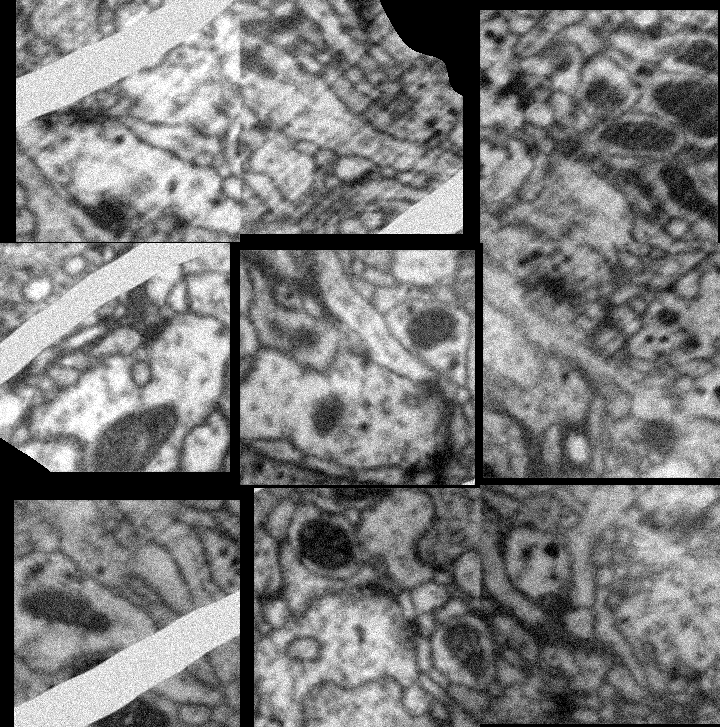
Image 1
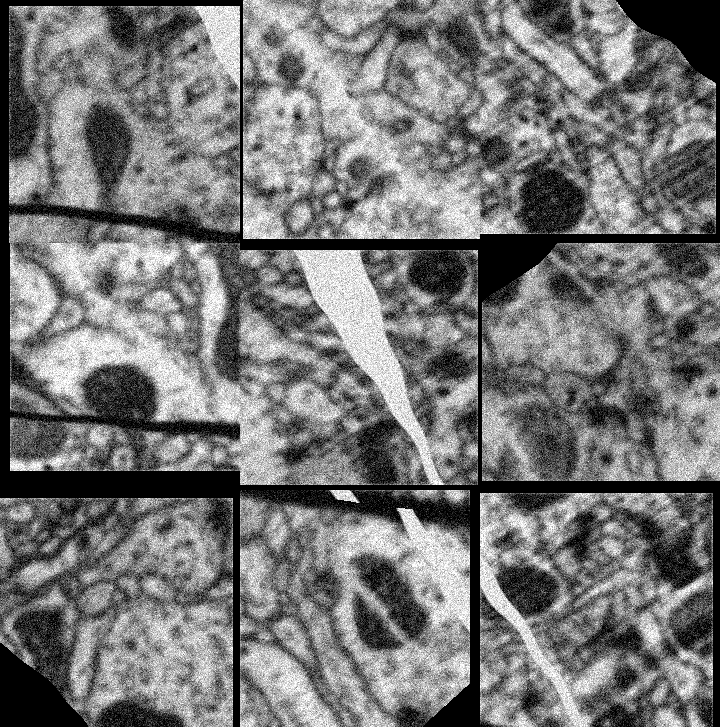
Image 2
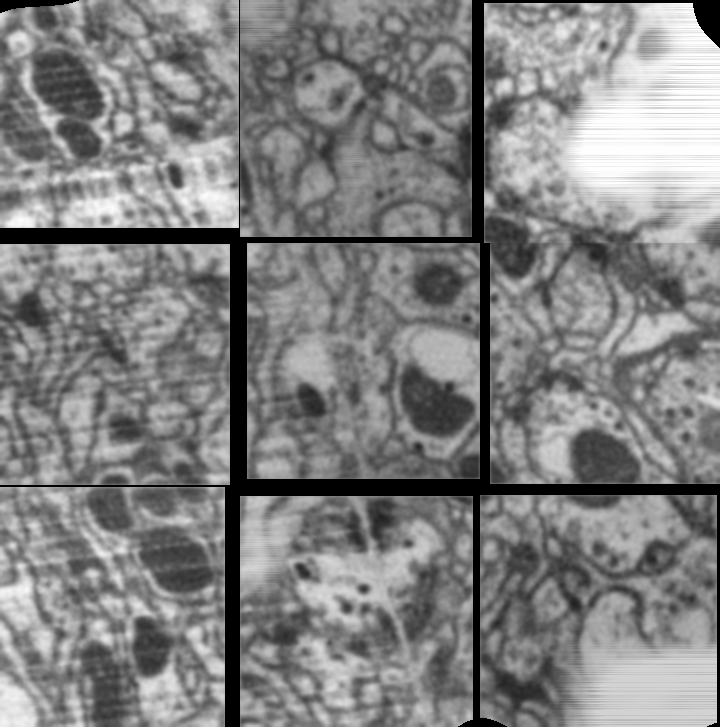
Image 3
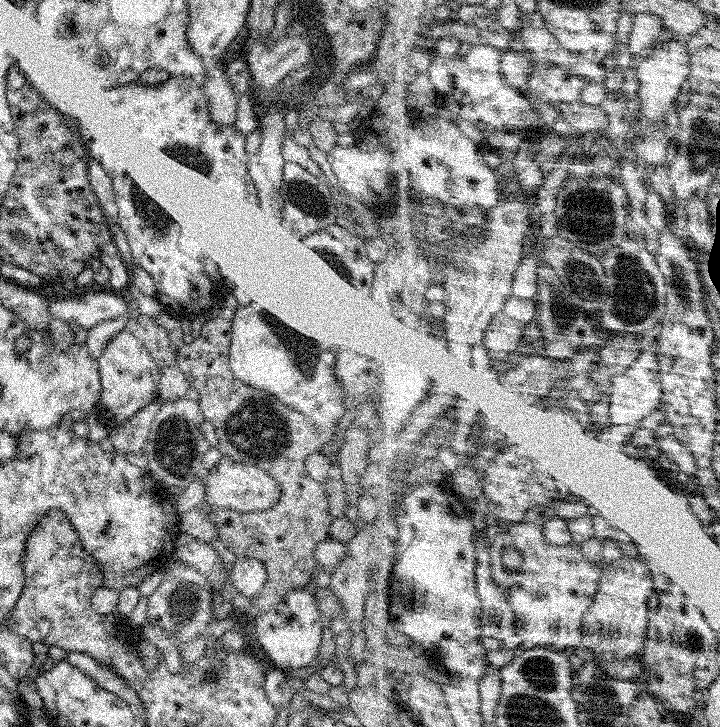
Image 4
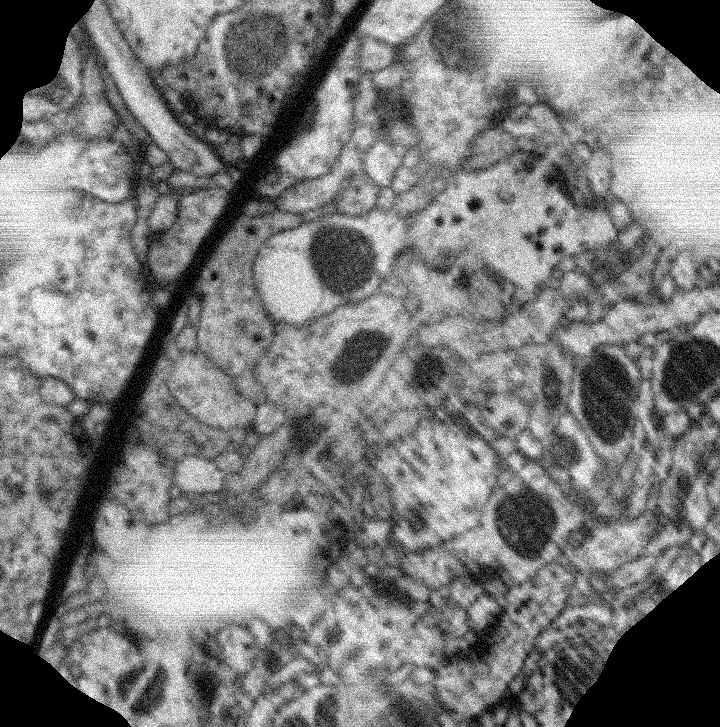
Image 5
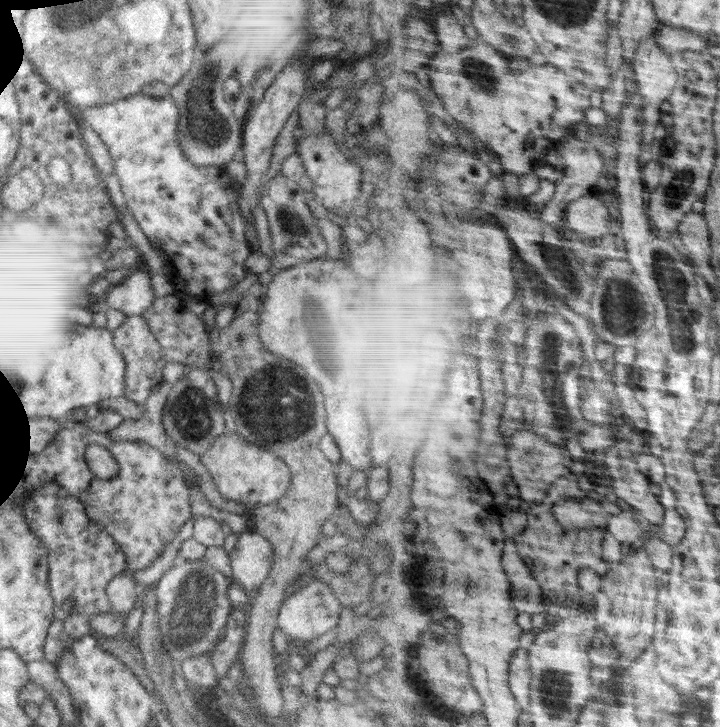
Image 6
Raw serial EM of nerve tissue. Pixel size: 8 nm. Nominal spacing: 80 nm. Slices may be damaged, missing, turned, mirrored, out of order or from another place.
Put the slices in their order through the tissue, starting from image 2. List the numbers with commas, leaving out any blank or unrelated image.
2, 5, 3, 4, 1, 6

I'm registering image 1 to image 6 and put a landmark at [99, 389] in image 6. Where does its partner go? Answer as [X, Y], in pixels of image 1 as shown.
[223, 346]

